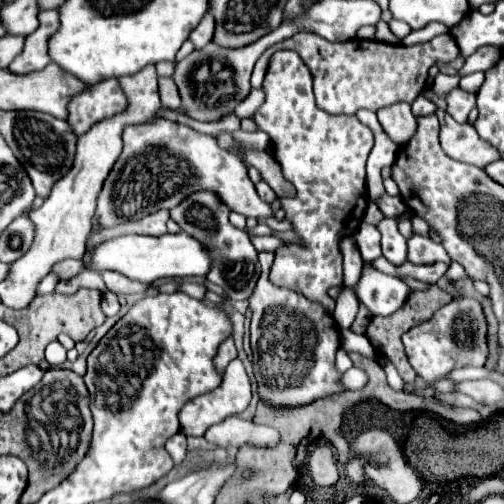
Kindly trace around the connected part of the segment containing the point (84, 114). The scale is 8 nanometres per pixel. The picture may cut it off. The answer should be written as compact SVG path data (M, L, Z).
M115 78L103 80L71 100L67 122L71 124L73 132L77 132L77 136L81 136L97 120L109 118L109 116L121 112L121 108L125 108L125 96L123 96L117 80Z

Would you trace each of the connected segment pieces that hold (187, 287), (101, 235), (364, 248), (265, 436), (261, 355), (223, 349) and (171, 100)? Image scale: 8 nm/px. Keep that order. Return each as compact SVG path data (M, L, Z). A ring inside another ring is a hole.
M181 282L181 288L179 290L187 292L189 296L193 296L197 300L203 300L205 298L205 292L207 292L207 288L203 284L193 284L193 282Z
M161 210L161 212L155 212L155 214L149 214L141 220L127 220L127 222L121 222L117 226L111 226L111 228L105 228L101 232L97 232L95 236L91 236L87 240L87 248L93 248L93 244L101 242L101 240L107 240L109 236L123 236L123 234L147 234L147 236L163 236L167 234L167 224L169 220L169 212L167 210Z
M361 222L357 232L355 232L355 242L359 246L359 252L363 256L363 260L377 260L381 256L381 246L379 246L379 240L381 240L381 234L375 226L367 224L367 222Z
M237 416L225 418L221 424L215 424L207 430L207 442L219 448L233 448L237 444L259 444L259 446L273 446L277 442L277 430L271 426L255 424L251 420L241 420Z
M259 252L261 276L257 280L255 292L249 296L251 310L251 350L253 350L253 372L259 384L261 400L271 404L309 404L313 400L325 398L329 394L341 392L339 378L341 374L335 370L335 352L339 348L339 330L335 320L319 306L305 300L301 294L285 288L277 288L269 282L269 268L273 264L273 252Z
M229 336L229 338L223 340L223 344L219 346L219 350L217 350L215 358L213 358L215 370L223 372L223 370L227 368L227 364L229 364L235 356L237 356L237 350L235 350L235 346L233 346L233 336Z
M159 78L159 96L161 96L163 108L179 108L181 106L181 96L179 96L177 84L171 78Z

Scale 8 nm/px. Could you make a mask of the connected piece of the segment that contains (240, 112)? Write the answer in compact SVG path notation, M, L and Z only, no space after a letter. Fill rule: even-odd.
M251 90L249 96L245 100L241 100L239 106L233 110L233 114L237 118L249 118L261 106L261 102L263 102L263 92L261 90Z

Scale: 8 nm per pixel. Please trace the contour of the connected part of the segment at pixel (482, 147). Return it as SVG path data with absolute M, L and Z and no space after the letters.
M437 110L437 118L441 124L441 148L451 158L479 168L501 160L501 152L485 142L471 124L455 122L445 110Z

